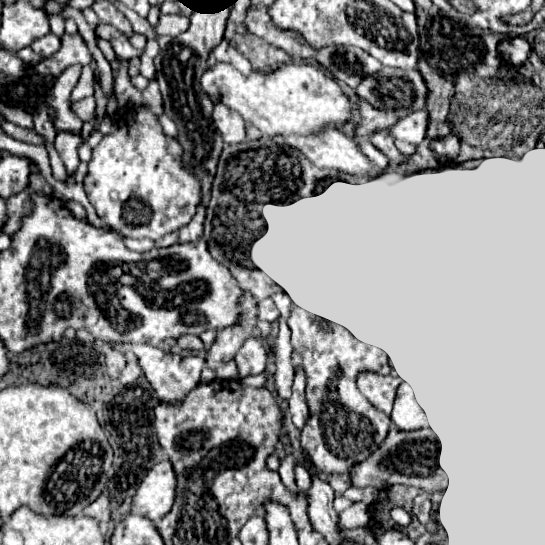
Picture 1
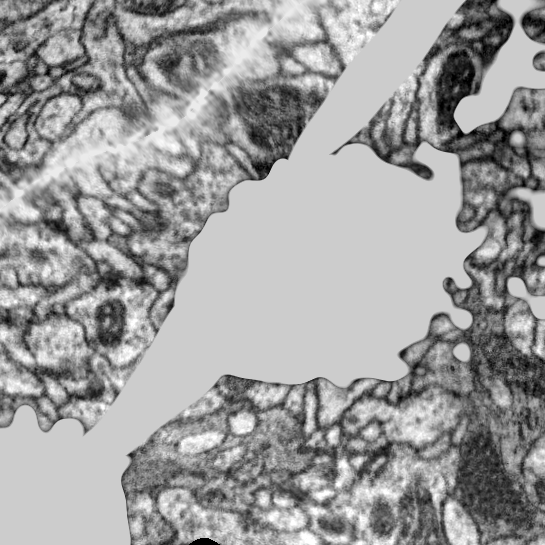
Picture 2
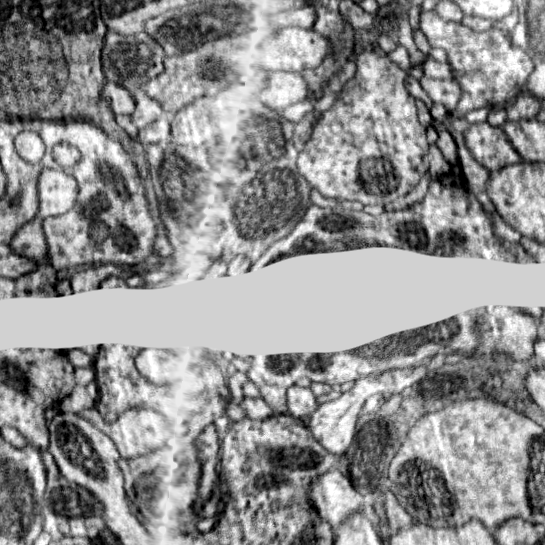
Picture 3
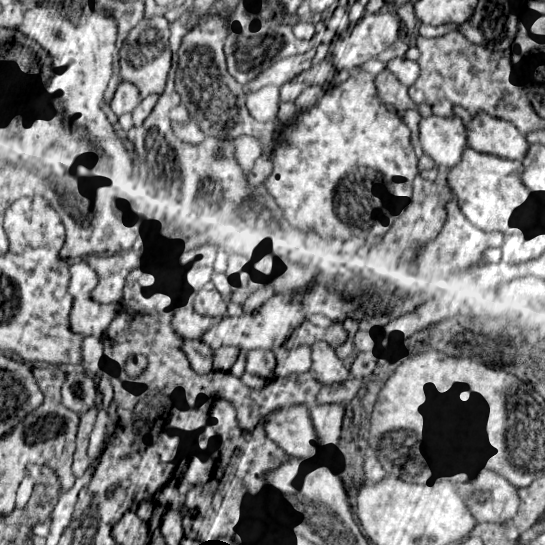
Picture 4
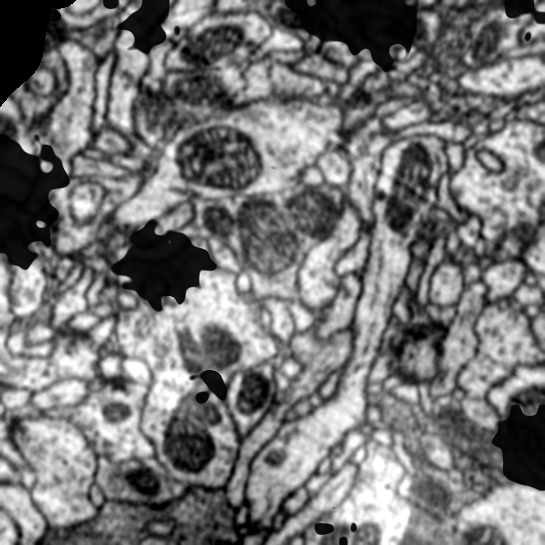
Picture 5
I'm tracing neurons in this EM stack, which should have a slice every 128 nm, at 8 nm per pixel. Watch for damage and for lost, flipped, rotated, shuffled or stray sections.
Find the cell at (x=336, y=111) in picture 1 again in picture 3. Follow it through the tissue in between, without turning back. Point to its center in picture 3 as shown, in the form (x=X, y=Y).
(x=294, y=49)

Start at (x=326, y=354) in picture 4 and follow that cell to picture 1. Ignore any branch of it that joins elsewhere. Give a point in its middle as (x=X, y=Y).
(x=228, y=340)

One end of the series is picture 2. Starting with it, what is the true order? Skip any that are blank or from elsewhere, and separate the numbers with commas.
2, 5, 1, 3, 4

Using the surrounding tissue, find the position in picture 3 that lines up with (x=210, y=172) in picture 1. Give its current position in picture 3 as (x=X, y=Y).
(x=305, y=134)

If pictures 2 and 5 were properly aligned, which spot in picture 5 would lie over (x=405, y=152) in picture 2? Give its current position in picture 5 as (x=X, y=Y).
(x=367, y=225)

